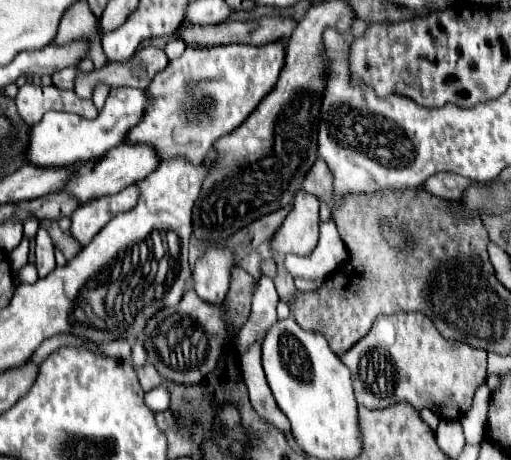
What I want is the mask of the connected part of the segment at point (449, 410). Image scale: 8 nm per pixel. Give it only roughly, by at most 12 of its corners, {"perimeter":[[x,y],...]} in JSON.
{"perimeter":[[423,314],[343,354],[357,404],[467,414],[487,352]]}

